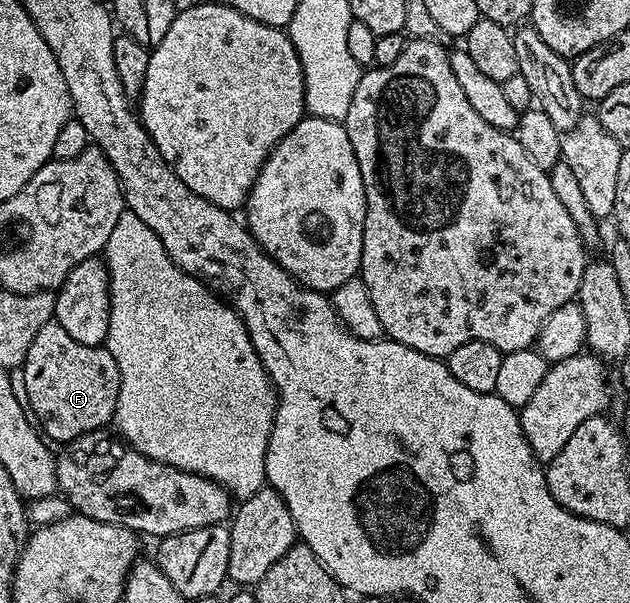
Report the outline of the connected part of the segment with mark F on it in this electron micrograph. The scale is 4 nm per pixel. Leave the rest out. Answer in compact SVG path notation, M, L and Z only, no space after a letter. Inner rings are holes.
M47 321L40 328L38 335L34 335L34 343L30 343L30 351L26 351L26 359L22 366L22 374L24 373L24 391L22 387L22 397L26 402L27 408L30 410L31 416L34 418L35 424L42 430L43 436L49 442L64 441L63 443L71 443L76 438L81 437L83 433L94 433L105 428L104 424L111 422L116 416L116 408L118 407L118 395L120 394L120 372L118 371L118 363L114 363L114 355L110 355L110 351L106 347L98 345L87 345L86 343L78 343L78 339L70 339L70 334L64 330L55 321Z

